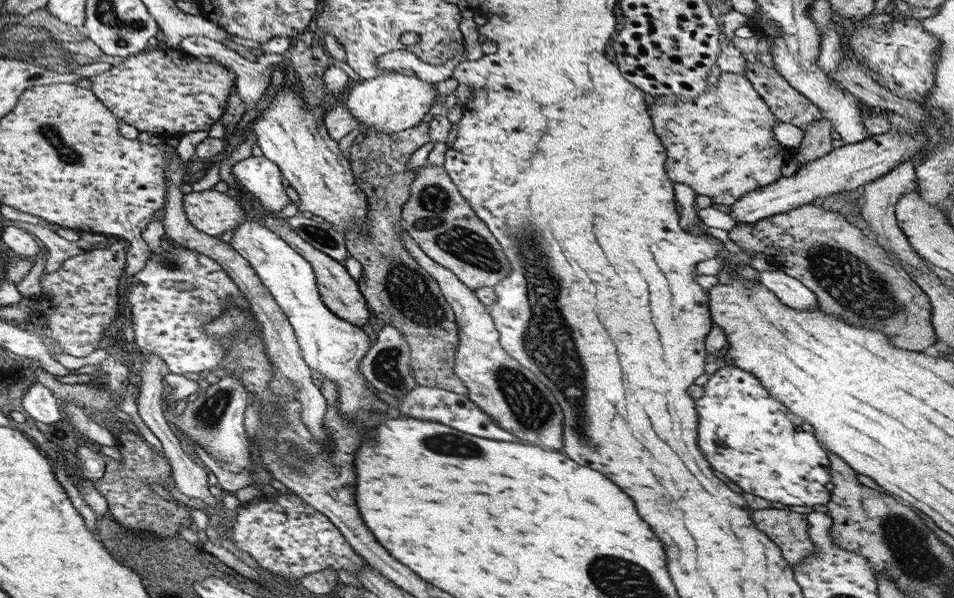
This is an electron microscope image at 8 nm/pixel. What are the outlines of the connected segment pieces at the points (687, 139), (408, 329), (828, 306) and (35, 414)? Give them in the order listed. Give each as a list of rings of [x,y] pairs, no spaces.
[[[721,71],[713,86],[706,84],[697,97],[685,101],[674,101],[662,94],[654,95],[647,114],[652,131],[665,149],[663,165],[669,180],[689,186],[696,195],[707,196],[711,203],[729,206],[743,194],[773,184],[782,177],[781,166],[794,156],[793,148],[783,146],[773,138],[773,125],[779,120],[771,114],[744,75]]]
[[[419,121],[411,128],[395,133],[377,133],[367,130],[363,140],[352,143],[347,155],[348,163],[355,180],[355,185],[363,191],[367,199],[367,221],[371,228],[363,234],[355,230],[344,232],[344,245],[351,258],[355,258],[362,266],[361,294],[367,303],[367,308],[374,316],[382,320],[385,325],[393,325],[399,333],[403,333],[403,340],[409,345],[409,366],[414,382],[419,386],[427,386],[450,391],[456,394],[467,395],[467,387],[453,373],[453,358],[457,348],[457,329],[455,317],[449,303],[445,302],[440,288],[429,274],[422,273],[420,266],[411,258],[411,254],[403,248],[399,240],[399,233],[405,231],[401,222],[401,205],[409,197],[409,189],[414,173],[419,169],[408,169],[407,161],[412,152],[419,146],[430,142],[428,135],[428,122]]]
[[[805,203],[800,207],[767,218],[759,218],[750,225],[736,224],[728,230],[729,240],[742,251],[764,254],[765,261],[803,283],[817,297],[817,306],[829,316],[837,316],[849,326],[859,326],[867,330],[883,332],[895,348],[923,352],[936,342],[931,324],[931,305],[928,296],[910,278],[910,275],[893,263],[887,253],[875,242],[867,238],[857,227],[851,225],[843,215],[813,207]]]
[[[37,382],[24,394],[22,406],[34,421],[42,424],[52,424],[63,419],[59,401],[55,400],[51,390]]]

